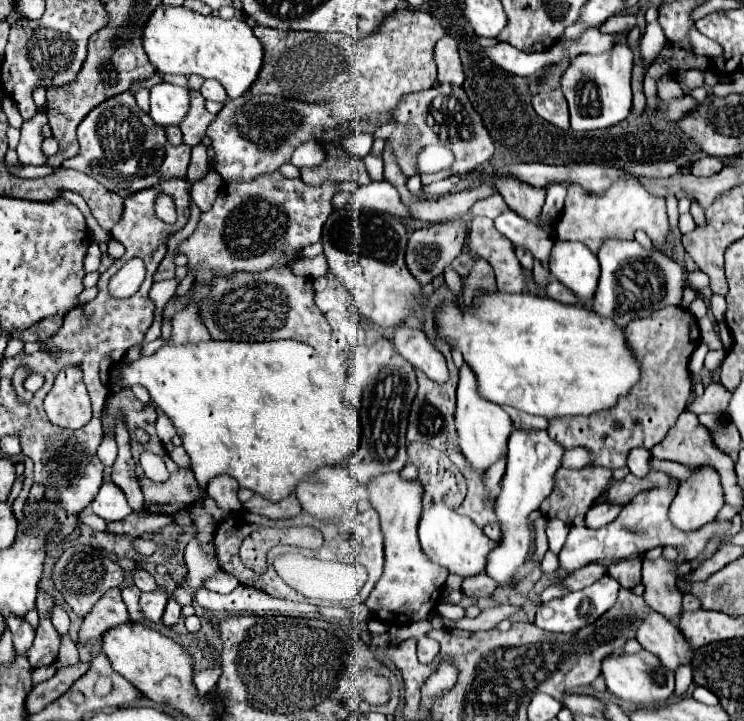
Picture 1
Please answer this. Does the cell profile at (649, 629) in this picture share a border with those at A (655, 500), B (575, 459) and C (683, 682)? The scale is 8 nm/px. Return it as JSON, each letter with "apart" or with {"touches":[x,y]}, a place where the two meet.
{"A":"apart","B":"apart","C":{"touches":[681,663]}}

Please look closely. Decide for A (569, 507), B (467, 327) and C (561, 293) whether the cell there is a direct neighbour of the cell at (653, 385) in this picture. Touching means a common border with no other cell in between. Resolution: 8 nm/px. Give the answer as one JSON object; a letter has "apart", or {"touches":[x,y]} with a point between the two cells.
{"A":{"touches":[602,466]},"B":{"touches":[620,395]},"C":"apart"}

